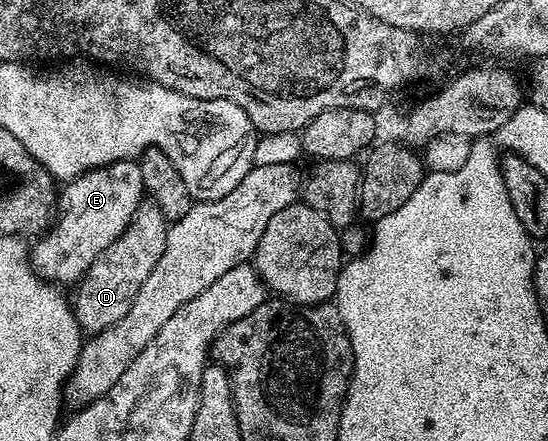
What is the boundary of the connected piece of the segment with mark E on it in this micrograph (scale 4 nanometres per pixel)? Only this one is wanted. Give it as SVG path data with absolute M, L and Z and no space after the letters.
M132 158L120 159L102 167L93 167L89 171L84 171L82 175L78 175L77 178L68 180L60 188L57 212L51 226L32 244L28 257L29 266L46 283L76 284L88 273L89 266L127 229L144 195L145 186L141 165Z

